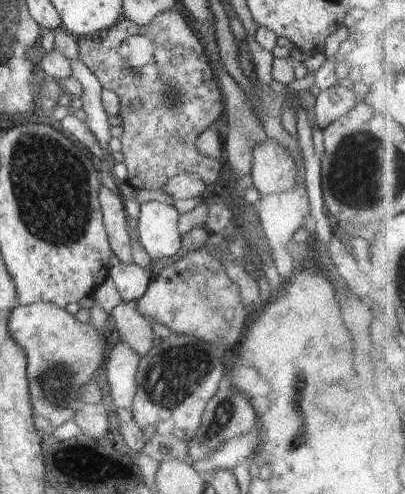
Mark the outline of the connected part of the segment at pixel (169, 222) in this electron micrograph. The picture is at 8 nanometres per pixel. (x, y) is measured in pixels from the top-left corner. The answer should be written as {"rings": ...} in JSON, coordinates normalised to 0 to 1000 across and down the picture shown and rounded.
{"rings":[[[363,407],[346,413],[341,476],[373,528],[425,522],[449,508],[447,476],[440,468],[444,437],[427,415]]]}

